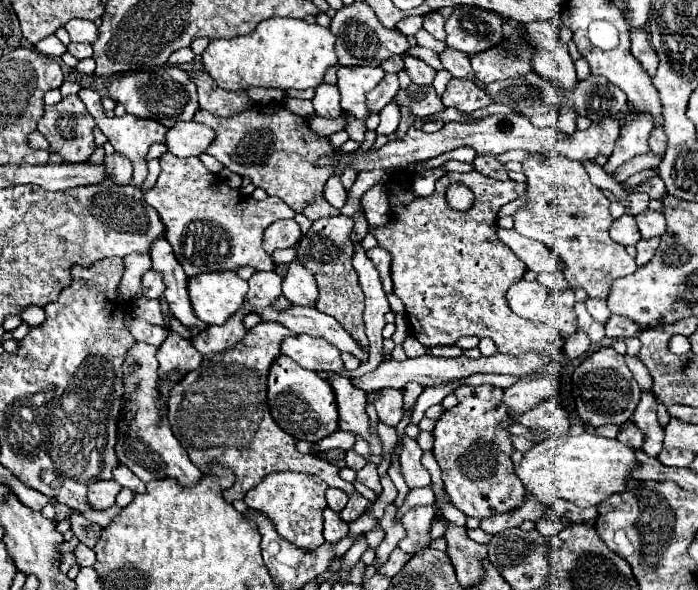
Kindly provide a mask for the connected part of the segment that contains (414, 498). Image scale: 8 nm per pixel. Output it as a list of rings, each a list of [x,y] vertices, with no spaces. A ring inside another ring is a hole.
[[[431,485],[423,487],[423,489],[411,489],[407,493],[407,499],[403,501],[403,505],[397,511],[397,519],[401,519],[401,515],[405,513],[405,509],[411,509],[415,505],[433,505],[433,501],[435,501],[435,495],[431,491]]]

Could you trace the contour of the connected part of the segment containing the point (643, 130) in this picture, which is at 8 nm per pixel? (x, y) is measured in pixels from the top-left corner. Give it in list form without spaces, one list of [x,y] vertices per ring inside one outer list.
[[[629,111],[625,113],[625,121],[621,127],[621,135],[615,143],[615,151],[605,163],[605,171],[613,173],[621,163],[627,163],[635,155],[649,153],[649,133],[653,129],[653,121],[649,115],[631,115]]]

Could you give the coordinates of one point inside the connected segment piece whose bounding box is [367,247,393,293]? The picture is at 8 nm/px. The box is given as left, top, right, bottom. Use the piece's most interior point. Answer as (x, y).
(382, 259)

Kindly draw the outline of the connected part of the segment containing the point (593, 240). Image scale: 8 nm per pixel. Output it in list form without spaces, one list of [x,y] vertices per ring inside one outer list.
[[[547,153],[545,157],[523,161],[523,173],[527,175],[527,203],[531,207],[517,209],[513,215],[513,229],[523,237],[545,243],[561,257],[569,287],[581,287],[589,297],[605,299],[611,281],[637,269],[635,259],[627,255],[625,247],[613,243],[609,237],[609,227],[613,223],[609,199],[589,181],[581,161],[569,161],[559,153]]]

